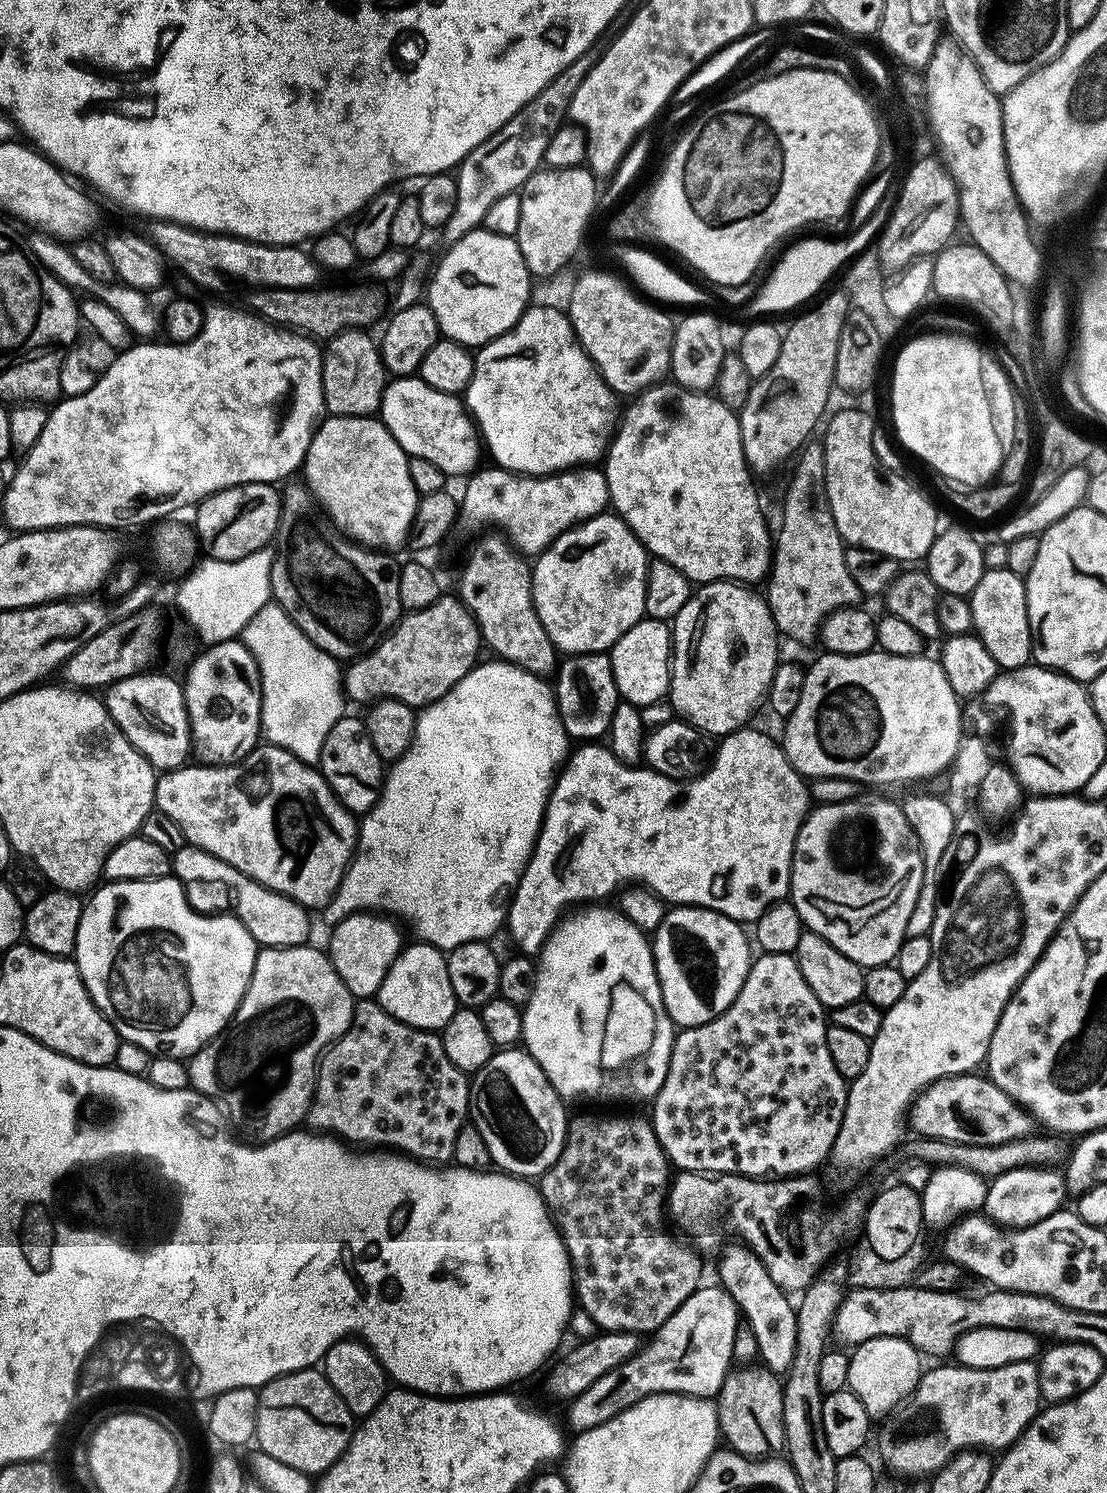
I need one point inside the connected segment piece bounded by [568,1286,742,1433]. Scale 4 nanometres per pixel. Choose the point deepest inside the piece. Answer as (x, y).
(690, 1354)

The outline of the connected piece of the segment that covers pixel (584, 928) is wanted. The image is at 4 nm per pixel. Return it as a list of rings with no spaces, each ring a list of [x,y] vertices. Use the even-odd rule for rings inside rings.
[[[588,906],[585,912],[577,914],[573,920],[561,919],[548,933],[539,953],[536,966],[536,981],[534,982],[534,994],[528,1004],[523,1005],[524,1034],[523,1047],[528,1055],[532,1056],[540,1069],[546,1074],[546,1078],[554,1086],[554,1090],[560,1095],[561,1100],[648,1100],[651,1101],[660,1091],[662,1082],[668,1073],[668,1063],[672,1057],[672,1042],[674,1039],[674,1025],[668,1016],[666,1006],[662,1002],[662,990],[660,980],[656,976],[656,957],[652,954],[652,946],[649,937],[643,931],[636,928],[624,916],[624,914],[612,908],[600,908],[604,906]]]

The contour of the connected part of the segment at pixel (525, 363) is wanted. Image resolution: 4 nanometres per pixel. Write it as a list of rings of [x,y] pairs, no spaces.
[[[533,306],[525,308],[519,322],[513,326],[512,331],[494,338],[475,353],[472,377],[462,393],[463,403],[476,425],[479,435],[482,437],[483,443],[486,445],[487,455],[489,452],[496,459],[493,461],[501,468],[534,477],[547,476],[569,468],[575,468],[581,462],[596,462],[596,459],[599,461],[605,455],[610,443],[610,435],[613,433],[614,425],[618,420],[618,408],[616,412],[615,399],[617,400],[617,397],[612,389],[608,387],[606,381],[600,377],[600,372],[596,365],[592,363],[592,359],[584,353],[584,347],[580,345],[580,339],[576,336],[575,330],[572,329],[572,321],[568,319],[567,315],[558,309]]]

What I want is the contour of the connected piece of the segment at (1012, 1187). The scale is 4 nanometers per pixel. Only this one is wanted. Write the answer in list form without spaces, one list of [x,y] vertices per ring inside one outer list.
[[[1029,1166],[1015,1168],[995,1177],[988,1184],[988,1193],[984,1199],[983,1211],[987,1219],[997,1226],[1008,1230],[1029,1228],[1031,1224],[1042,1222],[1050,1214],[1061,1211],[1065,1207],[1066,1180],[1048,1166]]]

